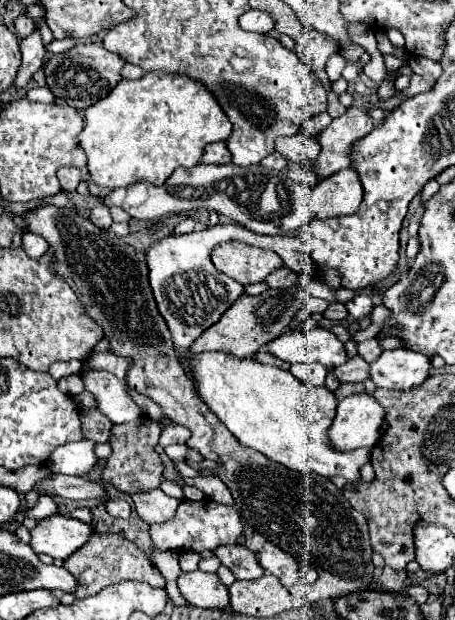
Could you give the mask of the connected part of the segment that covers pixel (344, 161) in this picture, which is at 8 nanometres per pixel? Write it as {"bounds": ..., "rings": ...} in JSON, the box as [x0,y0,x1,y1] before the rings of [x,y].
{"bounds":[304,107,374,177],"rings":[[[350,107],[342,117],[334,119],[326,131],[318,137],[322,145],[322,159],[318,159],[318,167],[304,167],[306,171],[314,171],[320,177],[330,177],[340,169],[350,167],[352,163],[352,147],[358,139],[368,135],[374,129],[372,119],[366,111],[358,107]]]}

